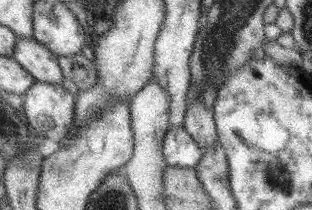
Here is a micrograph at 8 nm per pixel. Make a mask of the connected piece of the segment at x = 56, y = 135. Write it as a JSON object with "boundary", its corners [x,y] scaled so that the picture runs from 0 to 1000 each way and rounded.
{"boundary":[[[115,386],[71,467],[77,538],[109,638],[196,681],[237,619],[250,462],[221,438],[205,395]]]}

